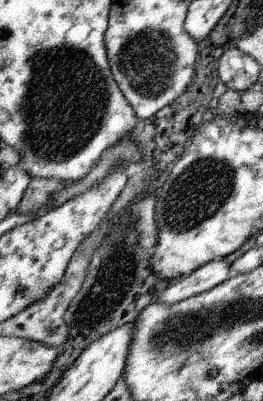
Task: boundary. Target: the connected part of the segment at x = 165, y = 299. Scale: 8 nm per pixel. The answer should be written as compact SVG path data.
M226 258L214 259L197 268L188 278L168 285L154 298L160 303L174 304L185 298L190 298L192 295L212 290L234 274L232 263L228 262Z

